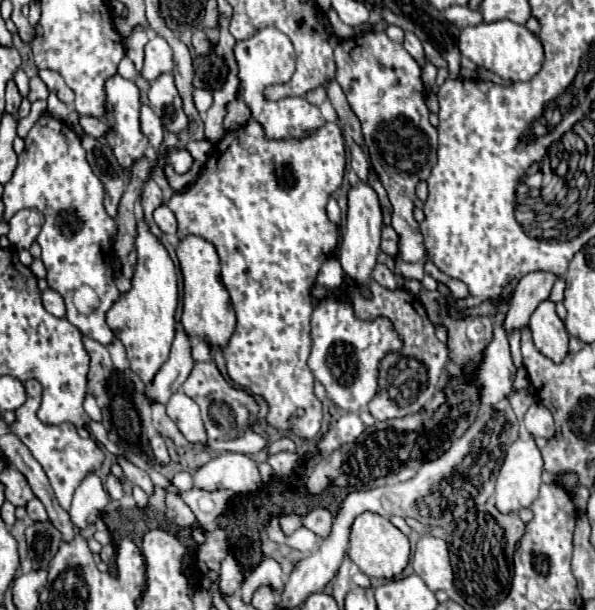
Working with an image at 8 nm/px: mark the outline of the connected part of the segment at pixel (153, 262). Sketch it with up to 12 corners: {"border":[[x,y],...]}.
{"border":[[139,223],[133,289],[107,311],[151,383],[175,337],[175,265]]}

